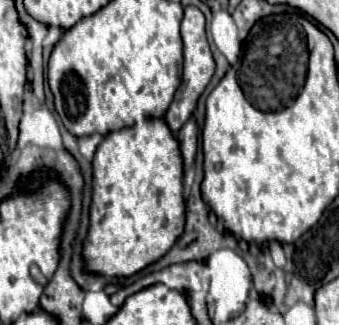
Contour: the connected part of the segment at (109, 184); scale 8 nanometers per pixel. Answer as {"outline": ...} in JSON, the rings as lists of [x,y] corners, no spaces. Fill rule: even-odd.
{"outline":[[[152,117],[146,125],[132,125],[104,135],[94,155],[94,193],[90,207],[90,231],[84,247],[88,271],[108,277],[130,277],[148,263],[160,259],[182,235],[186,225],[184,191],[184,161],[176,135],[162,117]]]}

